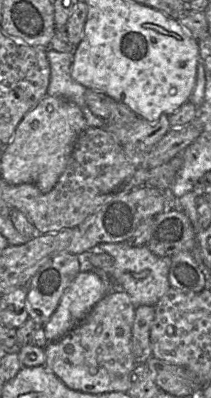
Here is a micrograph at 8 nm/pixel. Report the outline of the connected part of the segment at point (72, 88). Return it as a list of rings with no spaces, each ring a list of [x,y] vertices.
[[[48,48],[46,57],[50,67],[50,78],[46,95],[71,100],[84,113],[87,126],[103,127],[105,120],[95,116],[86,104],[85,94],[87,89],[77,83],[71,76],[73,53],[57,52]]]

